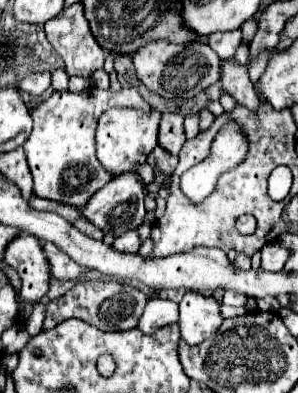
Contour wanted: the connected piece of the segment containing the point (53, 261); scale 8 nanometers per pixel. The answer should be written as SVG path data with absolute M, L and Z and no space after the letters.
M42 243L42 251L50 263L50 275L56 279L74 281L80 273L86 271L84 267L78 267L72 259L66 259L66 255L62 255L62 251L58 251L52 243Z

